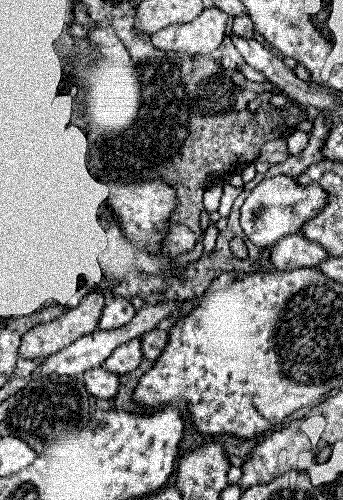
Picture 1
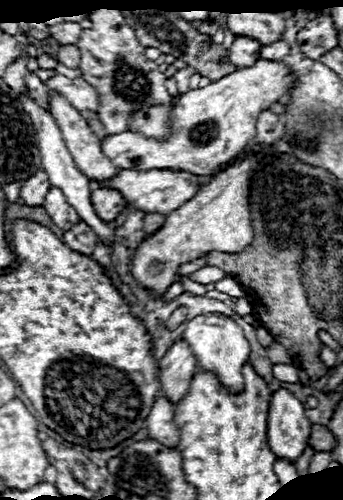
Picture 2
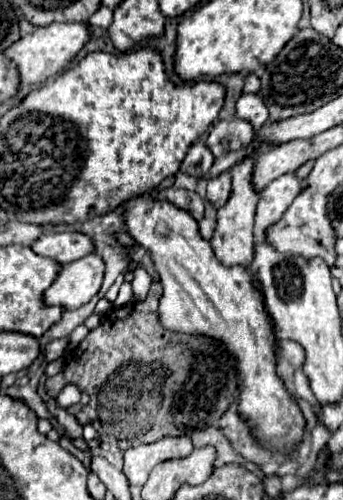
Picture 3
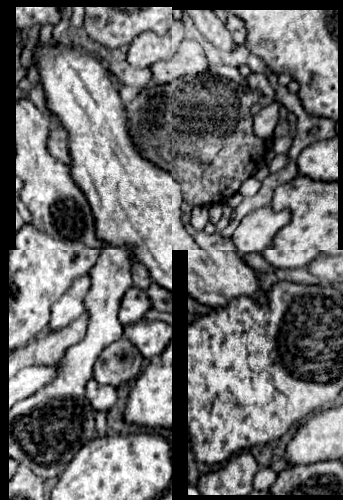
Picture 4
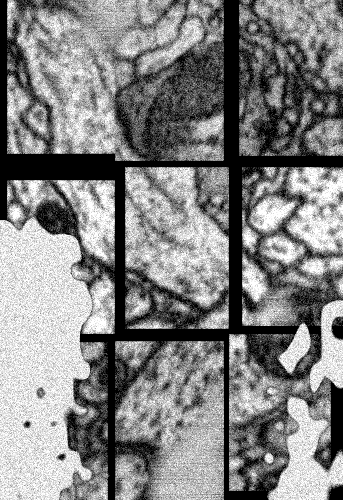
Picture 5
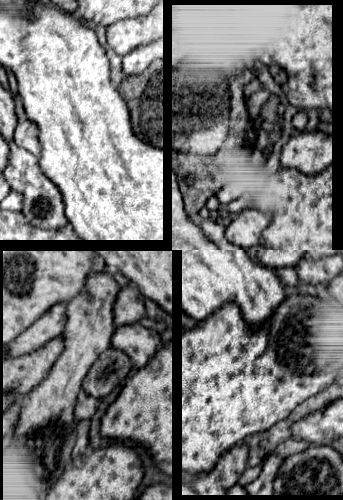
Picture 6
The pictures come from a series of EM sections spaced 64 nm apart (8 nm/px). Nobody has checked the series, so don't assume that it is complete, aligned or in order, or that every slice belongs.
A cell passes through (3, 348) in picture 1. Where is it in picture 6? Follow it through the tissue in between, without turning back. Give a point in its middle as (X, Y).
(31, 275)

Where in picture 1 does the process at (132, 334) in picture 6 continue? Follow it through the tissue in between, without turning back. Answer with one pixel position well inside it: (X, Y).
(154, 342)

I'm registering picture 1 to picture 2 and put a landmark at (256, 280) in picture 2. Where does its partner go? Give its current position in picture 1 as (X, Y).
(208, 169)

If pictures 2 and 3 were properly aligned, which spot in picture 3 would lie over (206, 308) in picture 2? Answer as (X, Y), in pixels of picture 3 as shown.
(108, 273)

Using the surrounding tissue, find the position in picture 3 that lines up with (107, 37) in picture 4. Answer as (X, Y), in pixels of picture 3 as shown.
(240, 473)

